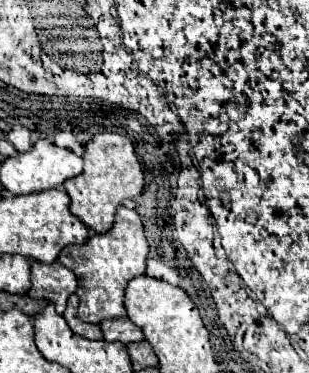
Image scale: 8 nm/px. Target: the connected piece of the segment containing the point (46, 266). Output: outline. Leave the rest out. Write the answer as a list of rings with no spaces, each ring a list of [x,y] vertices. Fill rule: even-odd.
[[[31,261],[31,289],[29,297],[47,299],[55,303],[59,315],[63,315],[67,297],[75,293],[77,277],[71,269],[61,265],[59,261],[53,263],[39,263]]]

